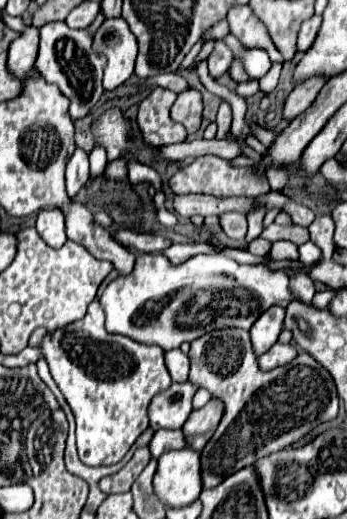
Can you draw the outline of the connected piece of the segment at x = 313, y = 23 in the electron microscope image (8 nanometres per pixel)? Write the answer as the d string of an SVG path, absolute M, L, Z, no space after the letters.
M313 16L309 18L307 22L303 22L301 30L299 30L299 52L307 52L311 48L311 44L315 42L315 36L319 32L319 26L321 26L321 16Z

